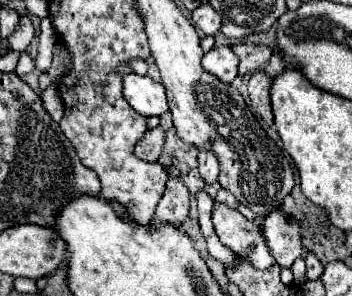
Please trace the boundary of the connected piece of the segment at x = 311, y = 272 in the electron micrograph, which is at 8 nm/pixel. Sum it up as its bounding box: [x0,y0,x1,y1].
[306,252,324,280]

